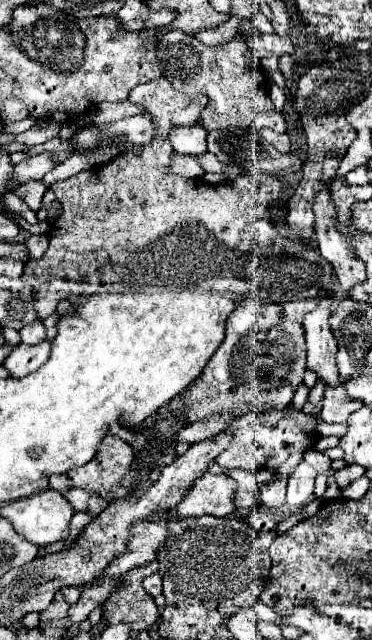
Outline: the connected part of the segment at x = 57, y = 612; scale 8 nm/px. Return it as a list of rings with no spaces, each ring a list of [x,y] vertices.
[[[56,591],[54,599],[52,599],[52,603],[50,603],[50,607],[48,607],[46,611],[42,611],[42,613],[40,613],[40,621],[42,621],[42,623],[48,623],[48,621],[56,621],[56,619],[66,617],[68,607],[70,607],[70,605],[64,601],[62,592]]]

